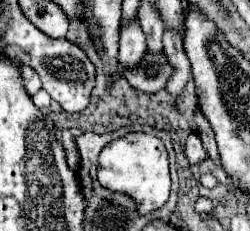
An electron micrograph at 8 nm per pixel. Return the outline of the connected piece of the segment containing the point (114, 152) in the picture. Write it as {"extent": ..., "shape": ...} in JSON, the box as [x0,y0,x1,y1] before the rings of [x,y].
{"extent":[98,134,170,214],"shape":[[[126,134],[118,140],[108,142],[98,158],[98,182],[116,192],[124,192],[138,202],[140,214],[148,214],[164,206],[170,194],[170,174],[168,174],[168,154],[164,144],[156,136],[148,134]]]}

